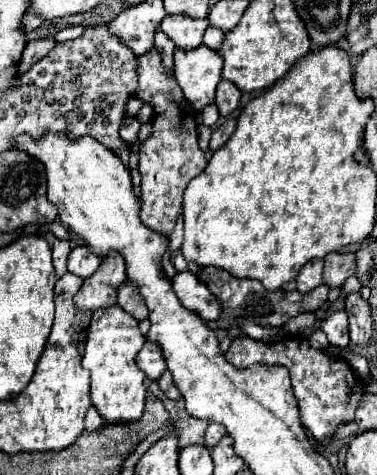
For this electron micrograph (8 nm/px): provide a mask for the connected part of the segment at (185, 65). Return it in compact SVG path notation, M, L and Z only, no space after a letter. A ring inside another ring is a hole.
M205 44L189 52L175 50L175 78L195 110L215 102L215 88L221 80L221 70L223 58Z

